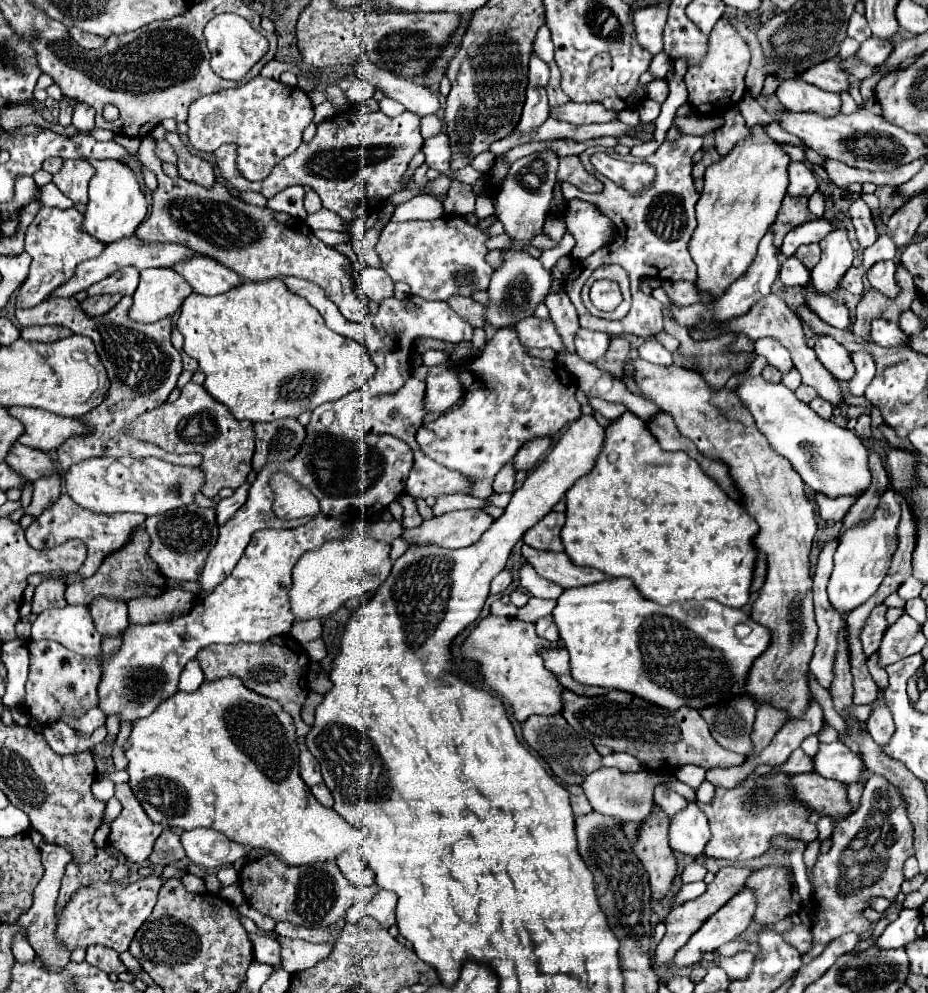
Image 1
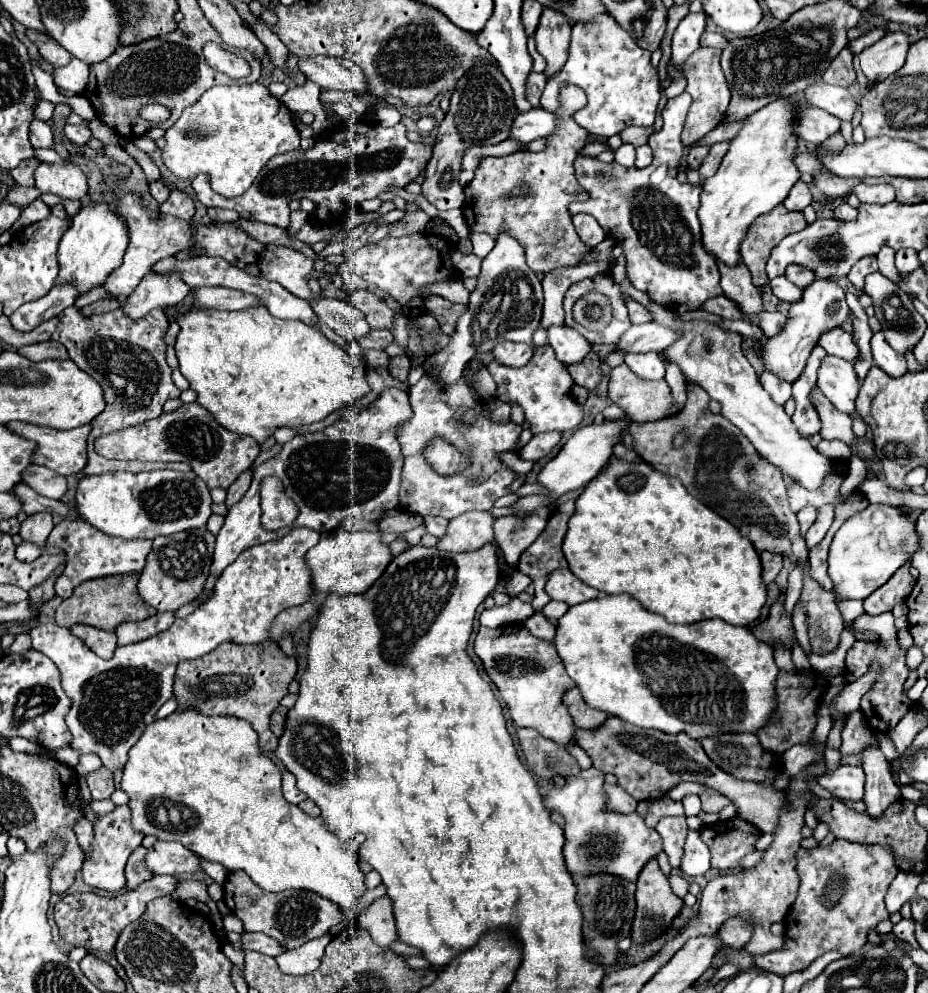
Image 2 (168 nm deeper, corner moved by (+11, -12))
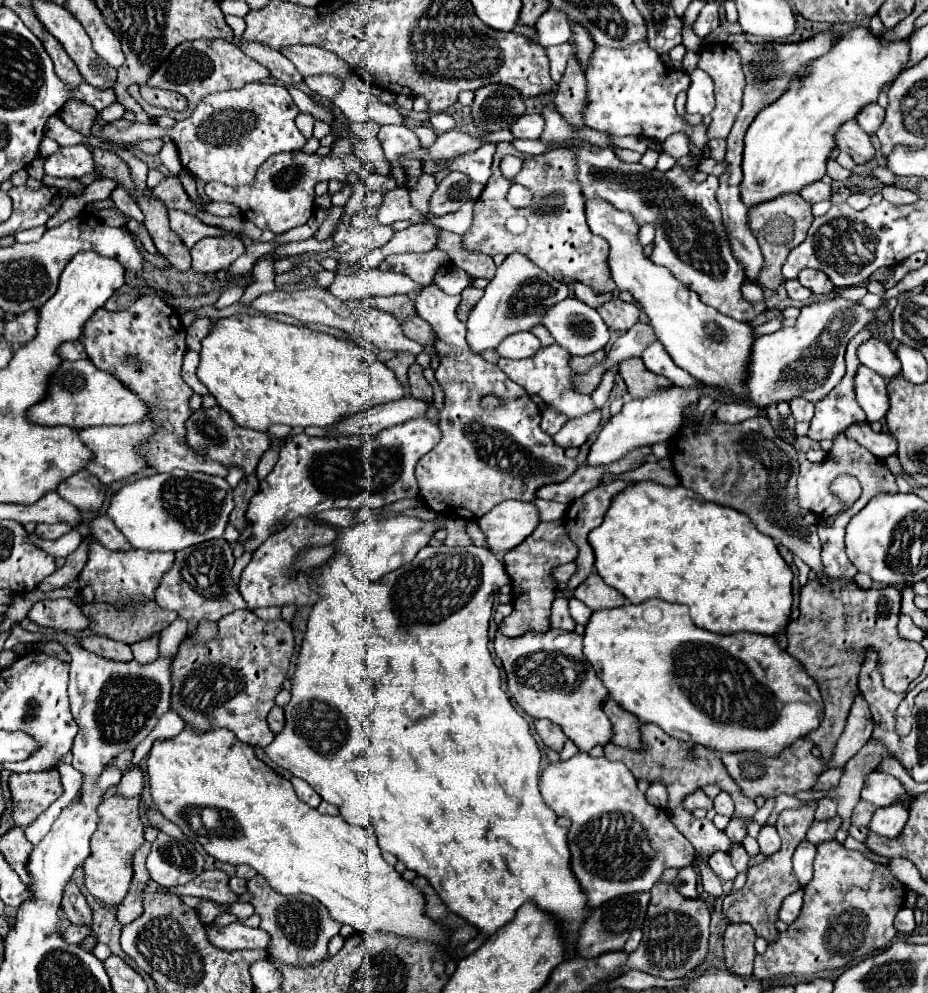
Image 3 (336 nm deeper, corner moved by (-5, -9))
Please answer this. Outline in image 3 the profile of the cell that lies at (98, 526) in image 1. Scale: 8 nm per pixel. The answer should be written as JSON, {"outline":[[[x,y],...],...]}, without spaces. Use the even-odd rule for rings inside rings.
{"outline":[[[96,539],[90,541],[88,563],[84,565],[78,581],[80,603],[102,601],[114,609],[138,609],[140,605],[154,601],[154,591],[160,585],[162,577],[170,571],[174,563],[174,553],[150,553],[150,551],[108,551]]]}

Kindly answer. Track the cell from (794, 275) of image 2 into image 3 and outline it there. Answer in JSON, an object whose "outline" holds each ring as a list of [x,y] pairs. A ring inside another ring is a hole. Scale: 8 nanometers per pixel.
{"outline":[[[802,269],[798,275],[798,281],[804,287],[808,287],[814,295],[828,295],[836,289],[834,283],[822,271],[816,271],[816,269]]]}

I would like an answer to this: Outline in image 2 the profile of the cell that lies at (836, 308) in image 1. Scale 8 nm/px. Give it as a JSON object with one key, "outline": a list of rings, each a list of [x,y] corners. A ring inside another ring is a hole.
{"outline":[[[830,328],[826,332],[822,332],[818,344],[828,352],[828,354],[834,354],[834,356],[840,356],[848,362],[854,362],[856,356],[858,356],[858,348],[852,340],[852,334],[846,332],[844,328]]]}

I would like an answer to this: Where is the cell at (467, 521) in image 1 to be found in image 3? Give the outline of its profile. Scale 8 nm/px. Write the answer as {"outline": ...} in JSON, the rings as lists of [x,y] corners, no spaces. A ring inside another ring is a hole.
{"outline":[[[504,501],[484,515],[478,525],[488,537],[494,553],[506,553],[522,543],[540,523],[540,511],[534,503]]]}

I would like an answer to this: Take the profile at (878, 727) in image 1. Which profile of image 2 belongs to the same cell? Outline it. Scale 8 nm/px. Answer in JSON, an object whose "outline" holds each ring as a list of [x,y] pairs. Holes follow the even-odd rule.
{"outline":[[[870,744],[862,750],[862,768],[866,774],[866,814],[880,816],[892,802],[900,798],[900,788],[892,780],[890,762],[880,746]]]}

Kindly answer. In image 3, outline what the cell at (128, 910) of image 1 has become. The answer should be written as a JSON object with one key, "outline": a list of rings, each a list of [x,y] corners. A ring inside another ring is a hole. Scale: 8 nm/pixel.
{"outline":[[[220,869],[214,871],[202,871],[192,883],[186,883],[184,887],[170,889],[174,895],[194,895],[202,899],[212,899],[216,903],[236,903],[238,895],[230,891],[228,887],[228,875]]]}

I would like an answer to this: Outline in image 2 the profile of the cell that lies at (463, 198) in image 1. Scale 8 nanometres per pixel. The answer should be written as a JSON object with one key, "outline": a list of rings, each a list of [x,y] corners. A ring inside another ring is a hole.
{"outline":[[[494,58],[476,60],[476,64],[468,68],[466,74],[458,80],[450,98],[450,110],[438,126],[434,152],[426,166],[426,176],[422,182],[422,196],[440,212],[450,208],[462,208],[464,190],[458,184],[458,176],[464,152],[470,146],[500,144],[502,140],[506,140],[516,116],[518,110],[512,98],[512,88],[500,70],[500,64]]]}

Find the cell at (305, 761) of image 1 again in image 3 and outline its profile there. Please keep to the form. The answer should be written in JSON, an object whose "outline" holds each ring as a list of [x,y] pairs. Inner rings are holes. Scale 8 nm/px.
{"outline":[[[292,777],[290,783],[292,783],[292,787],[294,787],[294,791],[296,791],[296,795],[298,795],[300,801],[308,803],[310,807],[318,807],[318,805],[320,805],[320,801],[322,801],[320,795],[316,795],[316,791],[314,791],[314,789],[304,781],[304,779]]]}

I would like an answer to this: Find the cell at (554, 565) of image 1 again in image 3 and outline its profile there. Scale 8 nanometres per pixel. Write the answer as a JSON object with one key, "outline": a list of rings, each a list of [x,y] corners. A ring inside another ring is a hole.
{"outline":[[[598,573],[588,575],[588,579],[576,587],[574,597],[580,599],[584,605],[588,605],[592,611],[622,607],[626,603],[626,599],[616,589],[608,587]]]}

